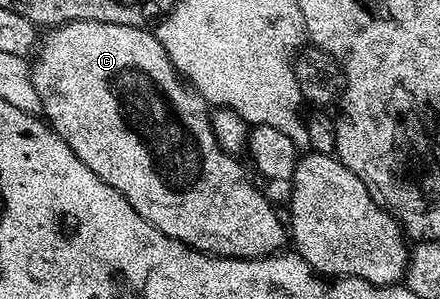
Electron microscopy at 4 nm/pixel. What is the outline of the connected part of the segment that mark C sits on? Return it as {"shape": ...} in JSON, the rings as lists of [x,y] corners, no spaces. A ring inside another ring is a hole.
{"shape":[[[65,22],[62,26],[52,27],[49,34],[40,39],[35,51],[35,57],[31,62],[31,75],[35,91],[37,91],[41,101],[40,113],[44,121],[53,127],[53,131],[69,145],[71,152],[99,176],[115,192],[119,192],[159,232],[163,232],[169,238],[179,240],[191,248],[195,248],[204,254],[214,254],[220,258],[264,258],[267,254],[276,254],[284,251],[287,246],[287,226],[276,214],[274,203],[259,189],[253,187],[251,179],[245,175],[243,167],[237,163],[238,159],[220,147],[212,131],[211,107],[196,90],[178,74],[169,62],[167,52],[163,44],[159,44],[156,33],[152,29],[139,26],[124,26],[123,24],[107,24],[106,22]]]}

